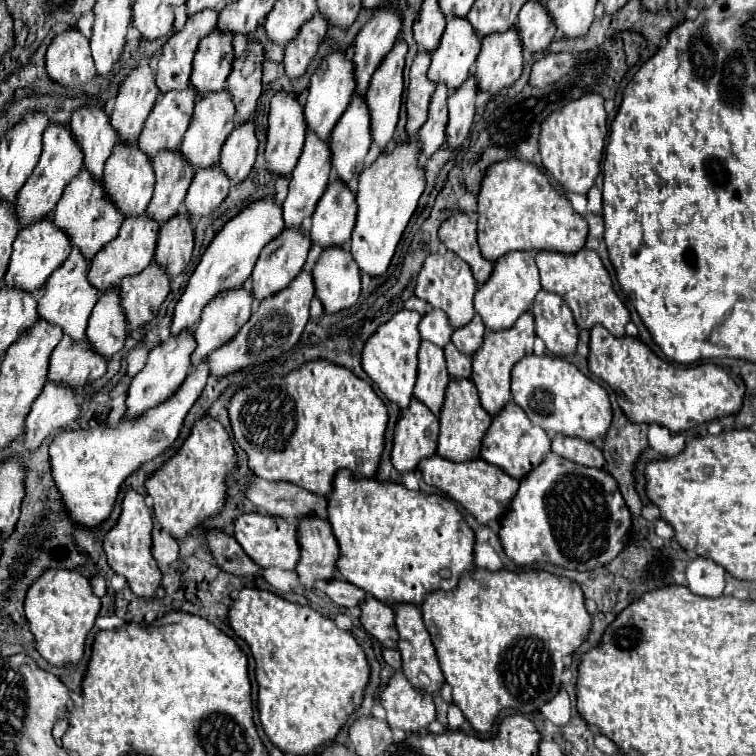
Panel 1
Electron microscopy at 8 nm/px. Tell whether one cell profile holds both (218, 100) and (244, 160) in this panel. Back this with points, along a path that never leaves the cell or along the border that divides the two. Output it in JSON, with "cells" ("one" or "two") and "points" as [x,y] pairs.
{"cells":"two","points":[[219,165],[222,146],[230,137],[230,134],[236,129],[237,125]]}

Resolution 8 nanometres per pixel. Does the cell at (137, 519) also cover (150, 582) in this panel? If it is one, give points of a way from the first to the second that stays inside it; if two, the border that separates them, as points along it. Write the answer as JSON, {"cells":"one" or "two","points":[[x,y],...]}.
{"cells":"one","points":[[143,542],[148,576]]}

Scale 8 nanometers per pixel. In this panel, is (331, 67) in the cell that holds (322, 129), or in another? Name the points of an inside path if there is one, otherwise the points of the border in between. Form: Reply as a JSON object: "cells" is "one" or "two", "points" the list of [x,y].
{"cells":"one","points":[[330,121]]}

